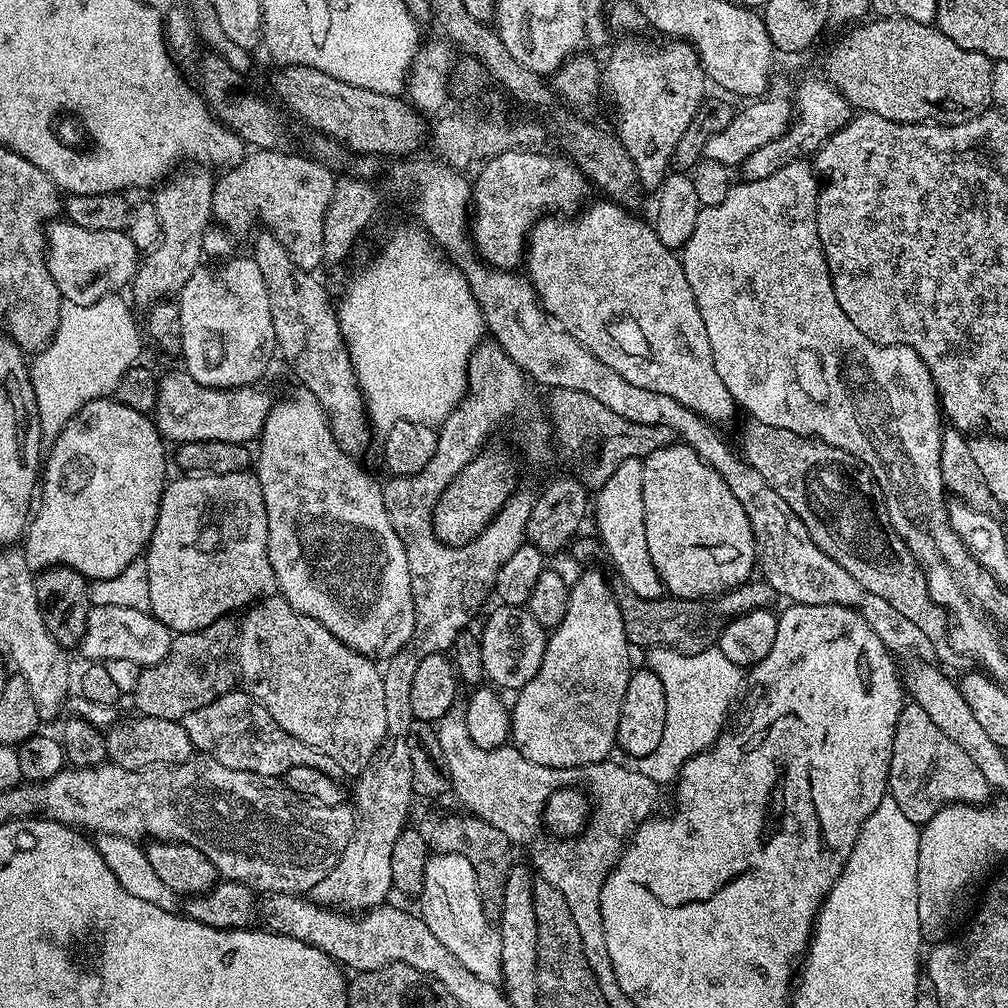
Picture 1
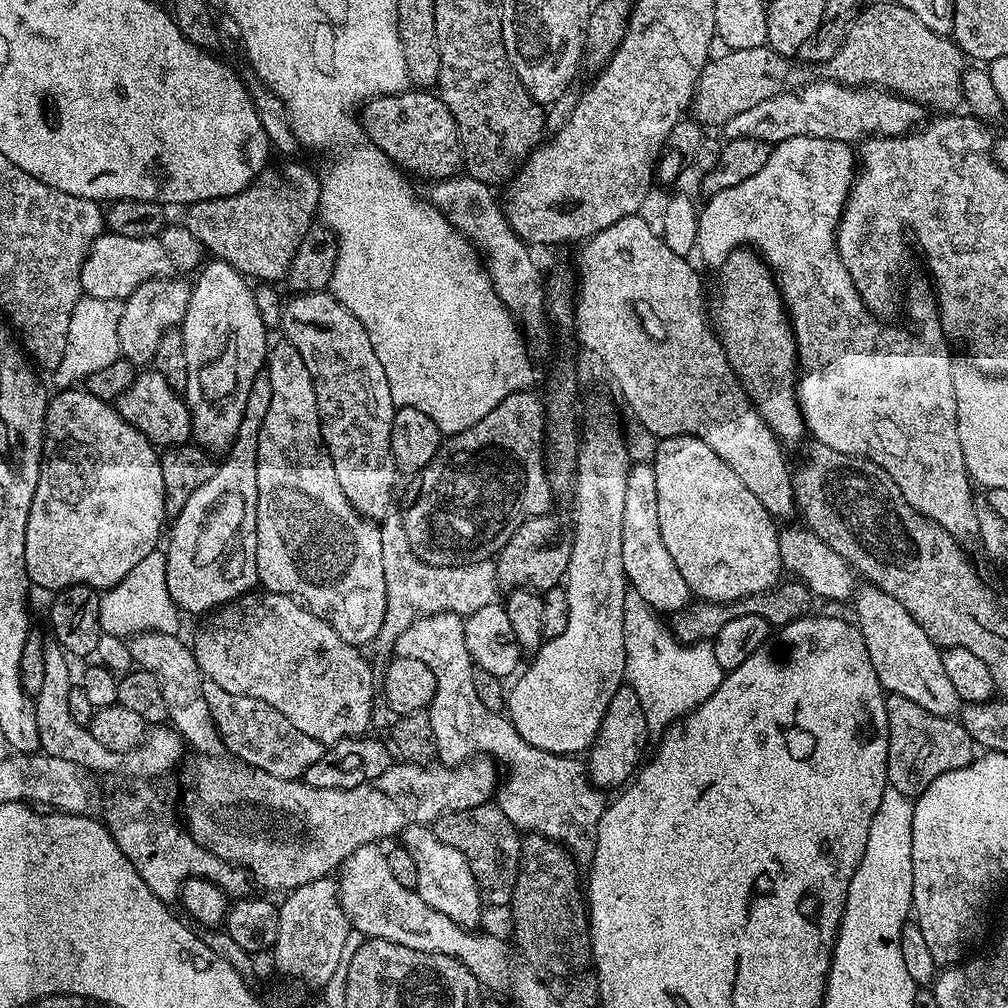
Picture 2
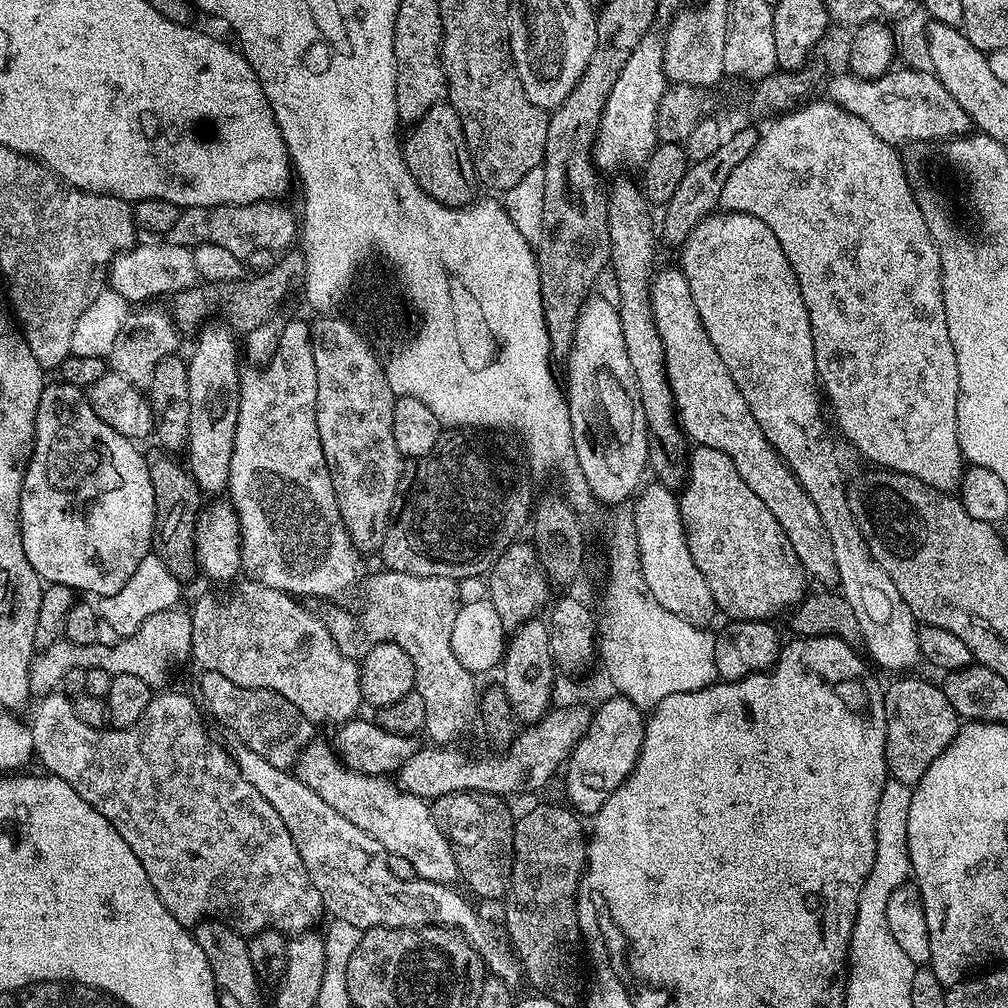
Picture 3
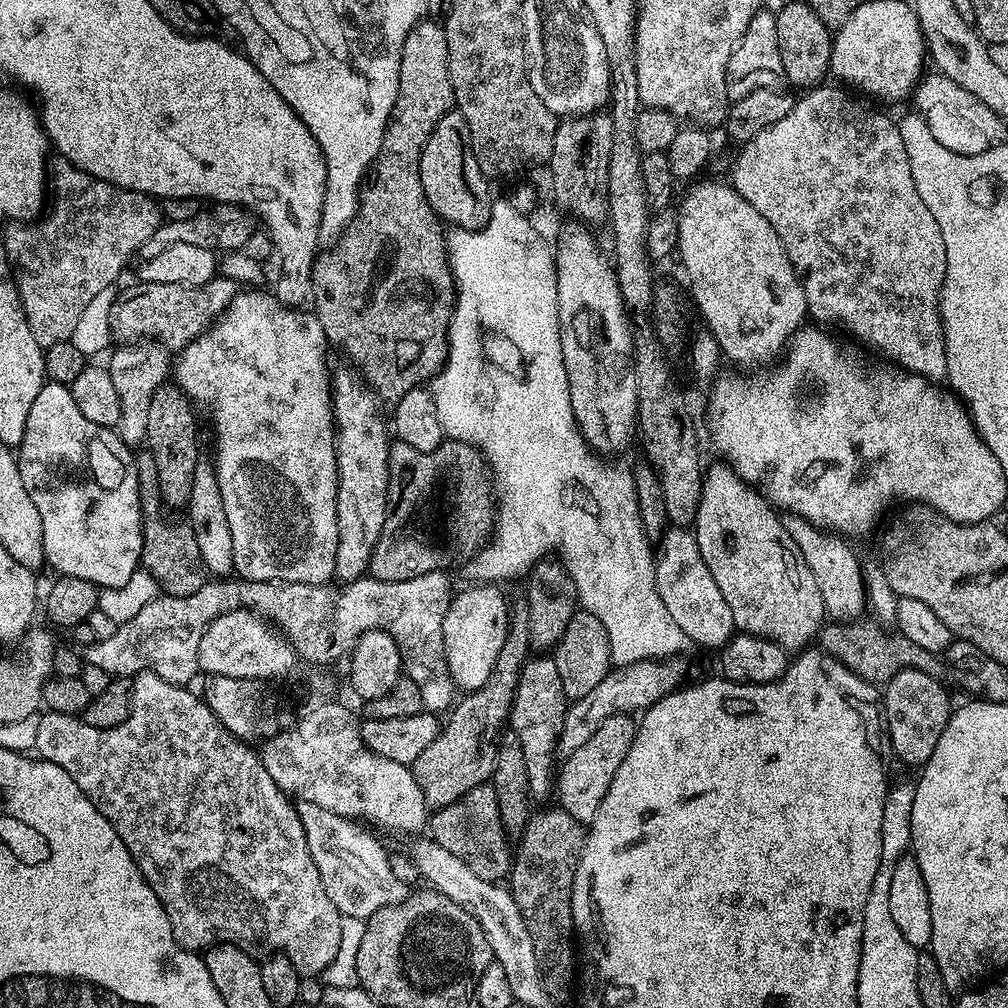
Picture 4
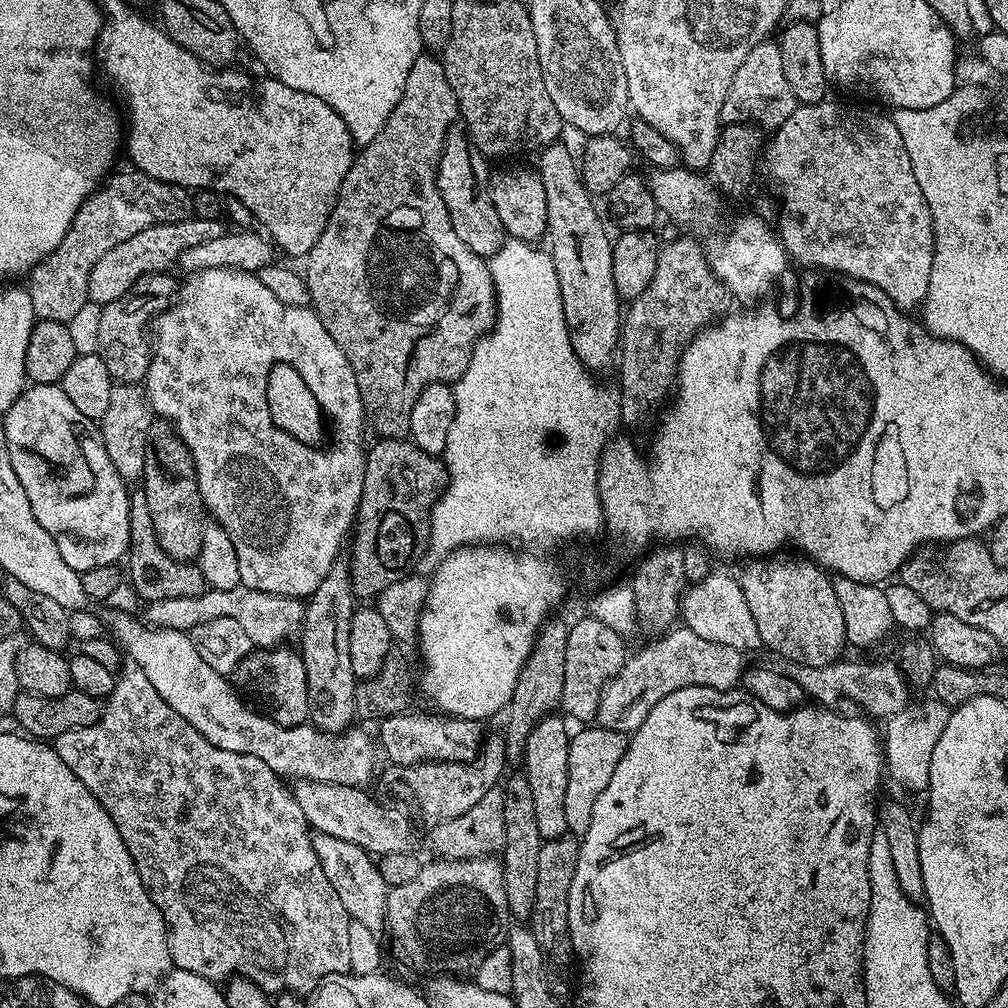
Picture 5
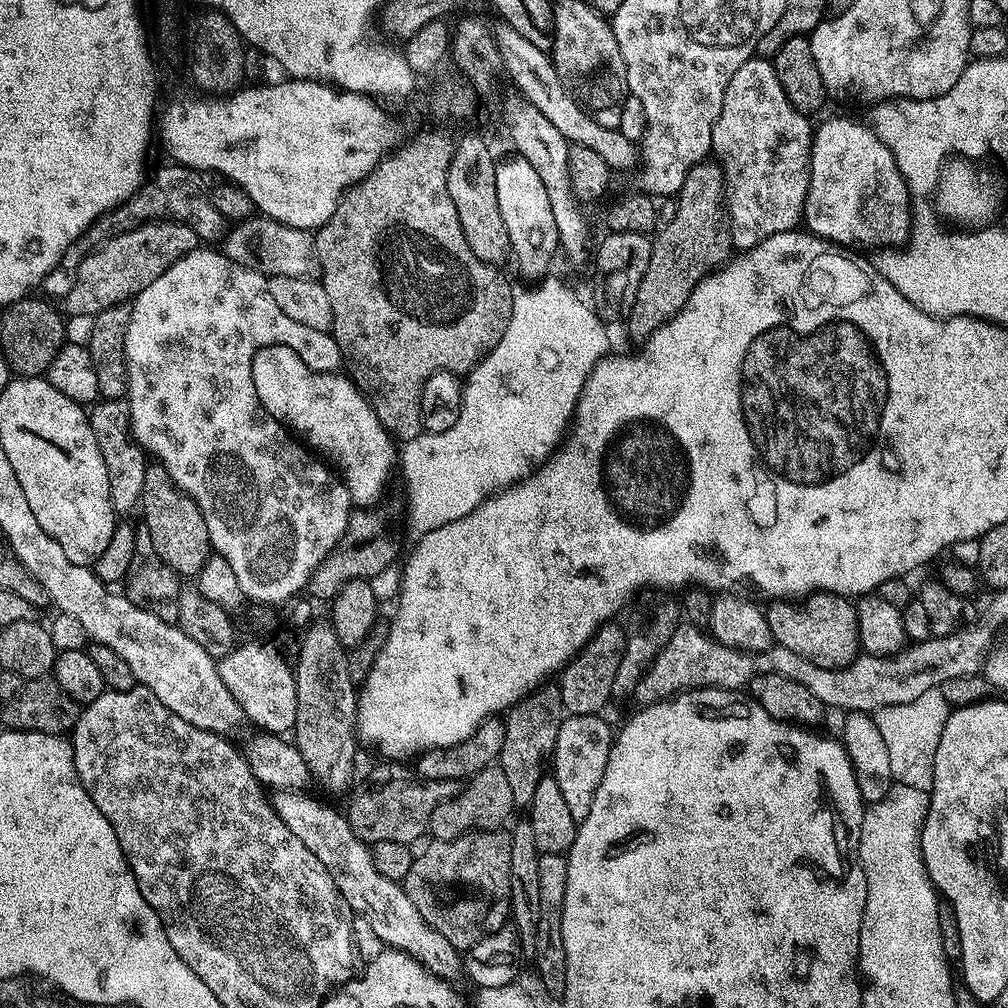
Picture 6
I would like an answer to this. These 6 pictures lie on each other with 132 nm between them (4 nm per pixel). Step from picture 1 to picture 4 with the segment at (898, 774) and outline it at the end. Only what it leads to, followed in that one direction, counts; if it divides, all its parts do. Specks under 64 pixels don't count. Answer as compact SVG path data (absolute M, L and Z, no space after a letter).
M903 668L890 682L882 688L882 720L886 725L886 740L892 743L892 752L904 764L922 766L934 754L934 746L938 746L938 738L942 738L942 730L946 730L950 707L948 708L948 692L940 685L941 681L930 674L922 674L922 670Z

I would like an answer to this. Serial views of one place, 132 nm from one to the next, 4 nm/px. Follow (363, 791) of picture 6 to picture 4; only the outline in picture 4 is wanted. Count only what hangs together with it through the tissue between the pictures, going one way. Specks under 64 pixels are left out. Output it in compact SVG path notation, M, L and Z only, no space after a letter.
M513 623L509 627L506 642L502 642L502 650L498 650L498 658L494 658L494 670L490 678L481 688L467 693L461 704L459 701L455 705L454 711L447 717L449 720L443 721L440 736L434 738L434 742L430 742L430 746L426 746L426 750L422 750L422 754L418 754L411 764L412 773L429 809L450 806L474 790L474 786L491 781L498 741L501 739L500 727L509 723L520 672L529 658L527 623Z

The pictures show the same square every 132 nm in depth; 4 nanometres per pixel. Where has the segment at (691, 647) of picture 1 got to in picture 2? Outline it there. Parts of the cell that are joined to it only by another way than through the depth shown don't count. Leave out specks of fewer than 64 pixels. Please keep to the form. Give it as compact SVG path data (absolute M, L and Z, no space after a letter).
M784 582L765 592L750 594L746 598L735 600L732 604L713 604L711 600L690 602L686 607L675 613L675 635L681 644L711 642L715 640L718 630L722 630L722 626L726 626L726 622L730 622L734 618L742 618L743 616L762 618L776 630L783 628L785 624L801 620L803 616L809 615L813 611L812 603L814 603L814 597L805 584L799 582L788 583L792 584Z

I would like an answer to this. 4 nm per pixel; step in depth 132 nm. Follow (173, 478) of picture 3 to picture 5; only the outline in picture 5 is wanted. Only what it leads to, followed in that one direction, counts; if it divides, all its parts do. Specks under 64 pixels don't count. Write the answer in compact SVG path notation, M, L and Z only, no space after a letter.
M143 490L131 493L128 501L130 506L130 538L126 553L126 576L132 579L132 588L144 599L169 600L170 598L194 598L201 596L206 585L199 567L187 560L175 560L158 546L158 534L154 534L154 521L150 518L150 506L146 506L146 494Z

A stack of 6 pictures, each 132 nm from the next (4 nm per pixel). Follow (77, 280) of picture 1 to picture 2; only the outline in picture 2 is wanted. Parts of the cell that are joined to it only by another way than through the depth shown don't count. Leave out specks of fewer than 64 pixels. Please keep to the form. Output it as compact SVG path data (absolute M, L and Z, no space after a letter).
M108 232L90 246L88 257L82 262L80 286L84 296L122 302L130 294L134 294L134 290L138 290L142 282L162 280L171 277L173 272L170 254L162 250L159 239L122 238Z

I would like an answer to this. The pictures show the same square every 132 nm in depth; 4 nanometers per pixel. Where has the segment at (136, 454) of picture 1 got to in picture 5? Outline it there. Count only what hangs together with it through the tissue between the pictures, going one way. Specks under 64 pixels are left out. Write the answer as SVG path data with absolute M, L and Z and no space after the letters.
M59 384L25 387L2 420L14 474L30 498L34 518L52 535L66 566L82 573L123 561L130 538L130 488L114 470L99 427L66 398Z

